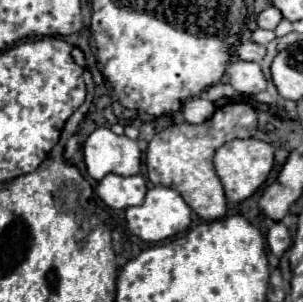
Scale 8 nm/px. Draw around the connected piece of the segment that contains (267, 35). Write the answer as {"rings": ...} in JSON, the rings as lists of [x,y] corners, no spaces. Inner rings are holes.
{"rings":[[[258,28],[258,30],[254,30],[252,32],[252,36],[250,36],[250,40],[252,42],[256,42],[256,44],[268,44],[268,42],[272,42],[276,38],[276,34],[272,32],[272,30],[262,30],[262,28]]]}

